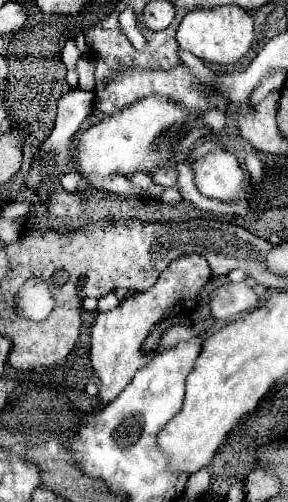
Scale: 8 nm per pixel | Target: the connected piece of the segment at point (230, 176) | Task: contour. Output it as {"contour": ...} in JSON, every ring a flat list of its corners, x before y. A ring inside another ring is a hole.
{"contour":[[216,150,198,158,192,170,194,184,206,198,234,202,244,188,244,172,236,156,226,150]]}

